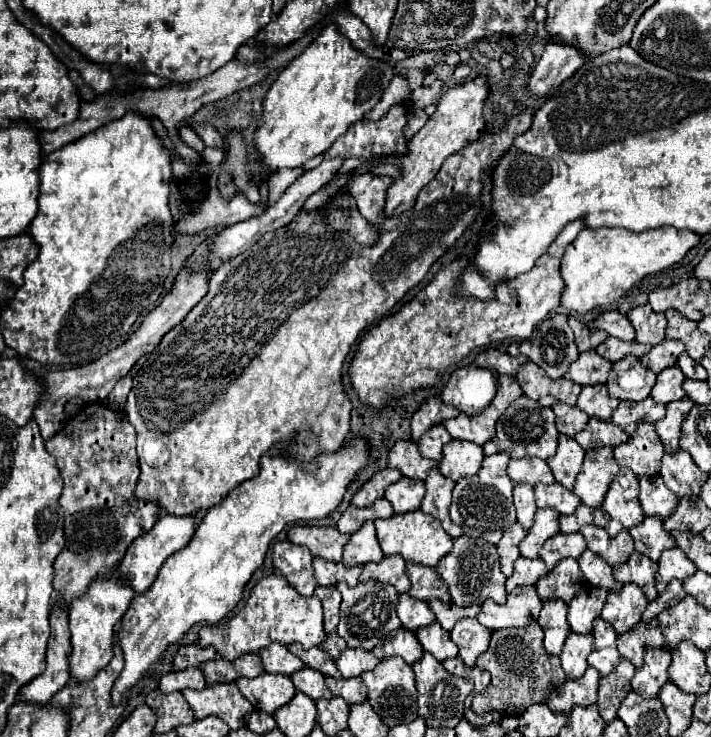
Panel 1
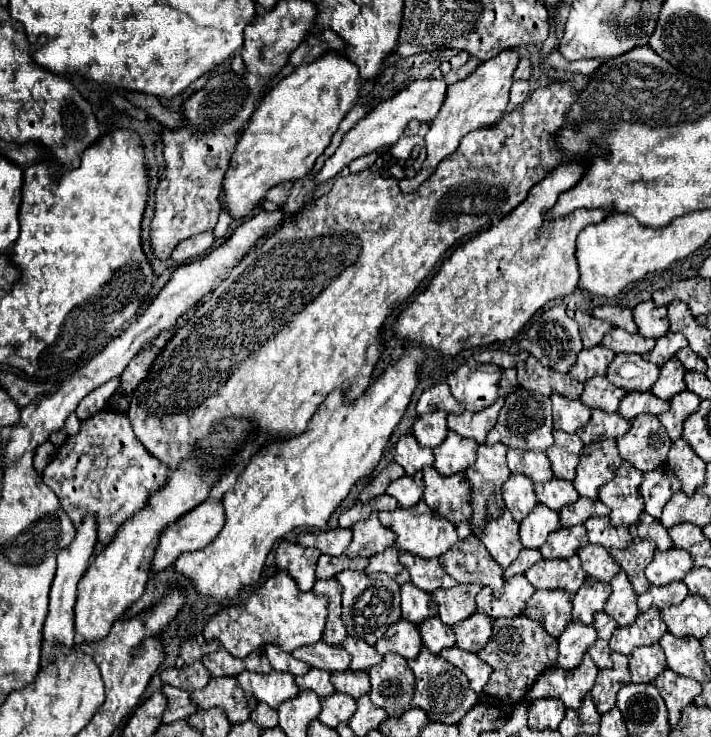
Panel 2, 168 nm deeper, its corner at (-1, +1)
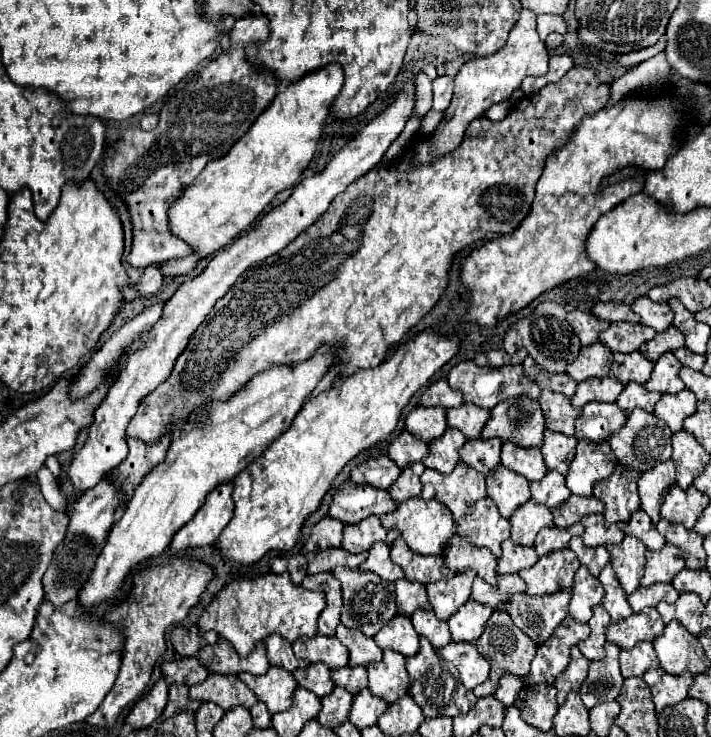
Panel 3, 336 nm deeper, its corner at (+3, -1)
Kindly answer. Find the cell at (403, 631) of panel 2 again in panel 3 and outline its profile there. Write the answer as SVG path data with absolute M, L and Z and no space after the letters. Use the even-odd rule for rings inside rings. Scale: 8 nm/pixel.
M395 614L395 618L387 622L373 640L379 648L391 648L403 656L413 656L419 652L419 634L415 634L411 618L405 614Z

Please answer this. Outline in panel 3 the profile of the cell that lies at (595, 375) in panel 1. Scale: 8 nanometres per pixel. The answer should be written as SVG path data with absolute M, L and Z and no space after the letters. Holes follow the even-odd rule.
M595 342L591 346L583 346L577 360L567 366L567 374L575 382L583 382L593 376L605 376L611 368L613 352L607 350L601 342Z

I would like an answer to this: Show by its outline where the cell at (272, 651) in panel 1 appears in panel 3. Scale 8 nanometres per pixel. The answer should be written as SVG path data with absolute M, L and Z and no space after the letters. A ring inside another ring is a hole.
M271 634L265 638L267 644L267 654L273 666L283 666L289 672L293 672L295 668L305 668L309 662L303 658L297 658L291 650L291 644L283 638L279 638L279 634Z

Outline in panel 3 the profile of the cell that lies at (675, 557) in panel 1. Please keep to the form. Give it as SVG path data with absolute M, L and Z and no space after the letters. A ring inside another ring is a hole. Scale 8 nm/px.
M665 544L657 552L647 550L641 586L651 586L657 582L671 582L675 574L679 574L683 568L685 568L683 554L673 544Z

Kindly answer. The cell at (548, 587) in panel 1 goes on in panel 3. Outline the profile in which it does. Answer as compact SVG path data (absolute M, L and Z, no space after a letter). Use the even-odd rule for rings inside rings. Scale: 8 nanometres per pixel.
M571 548L555 550L547 556L541 556L533 568L521 570L519 576L527 584L527 594L541 596L561 590L571 590L573 576L579 568L579 560Z

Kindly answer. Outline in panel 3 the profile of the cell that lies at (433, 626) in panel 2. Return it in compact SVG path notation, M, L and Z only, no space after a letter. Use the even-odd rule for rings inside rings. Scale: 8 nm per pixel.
M415 610L411 620L413 620L413 626L415 626L417 634L425 636L435 648L443 648L451 642L447 622L435 618L433 610Z

